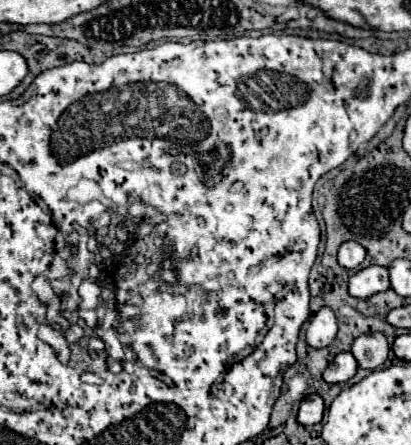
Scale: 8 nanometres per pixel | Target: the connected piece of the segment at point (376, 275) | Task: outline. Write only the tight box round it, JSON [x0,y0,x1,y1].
[349,265,391,299]

